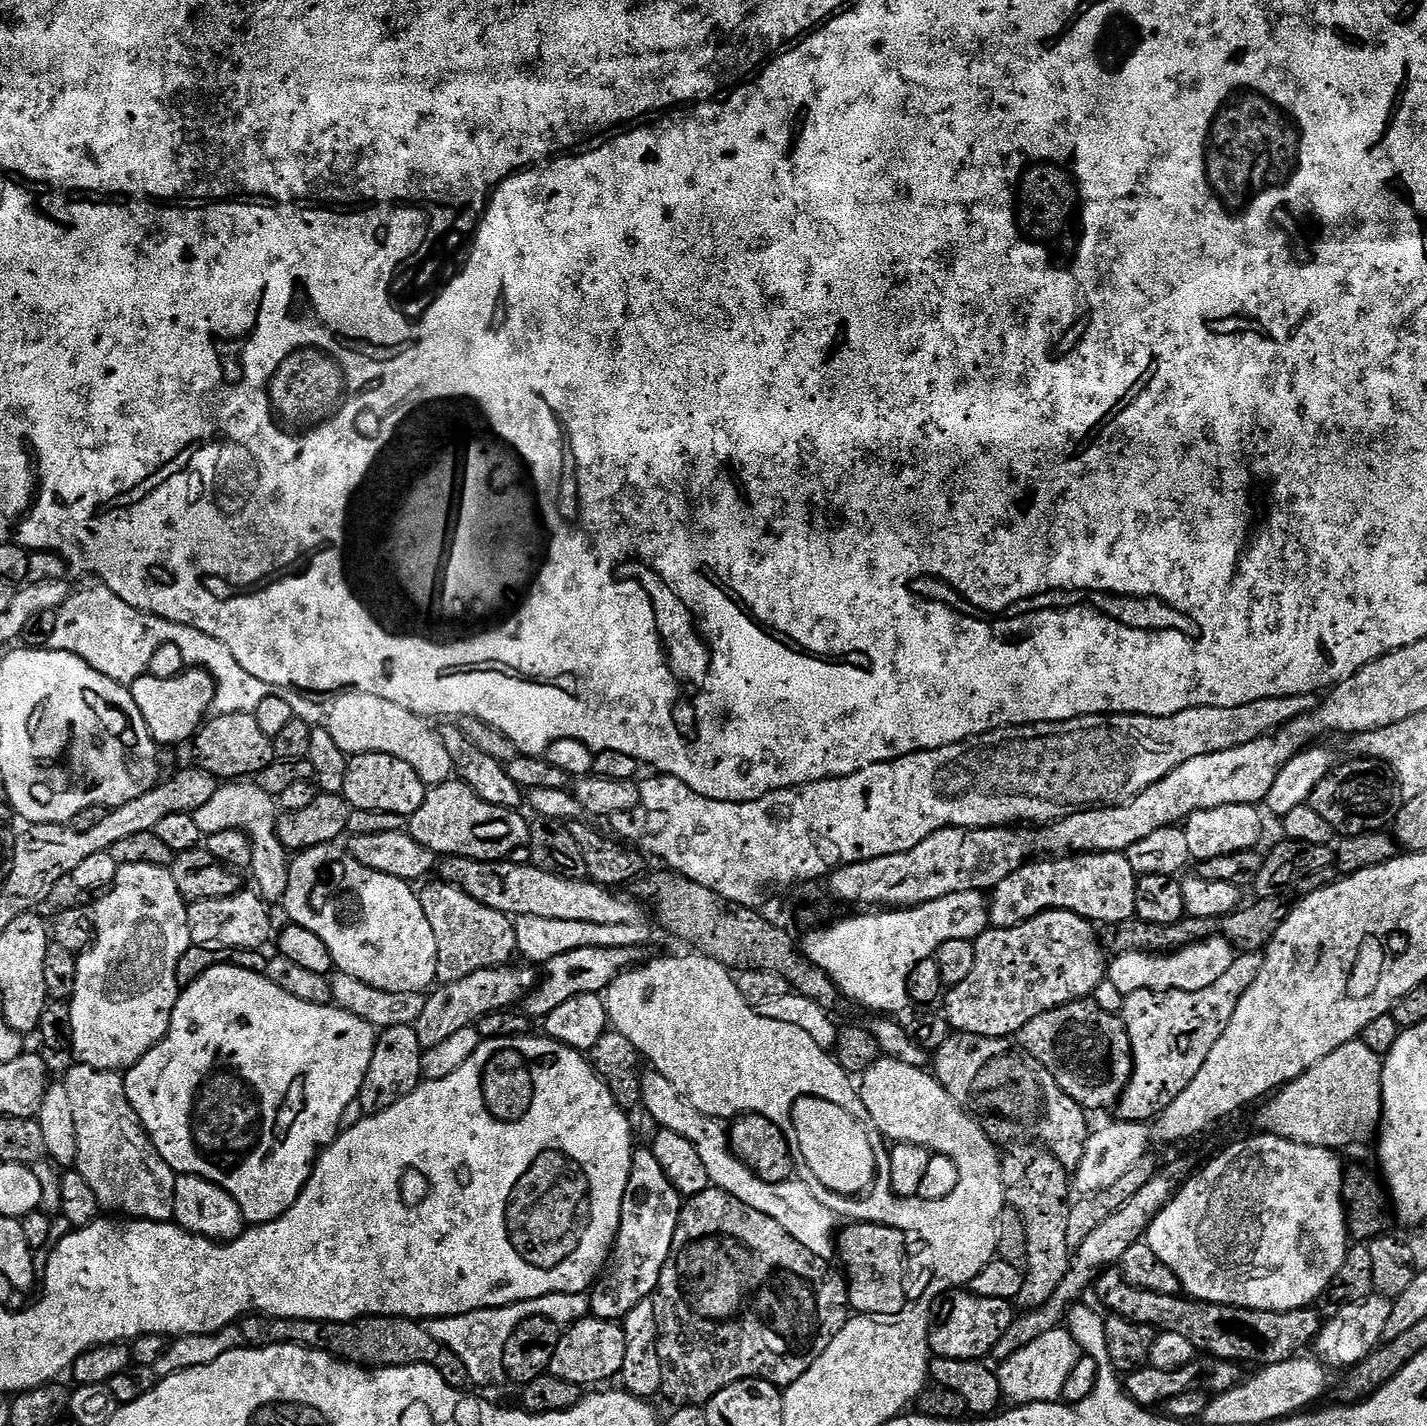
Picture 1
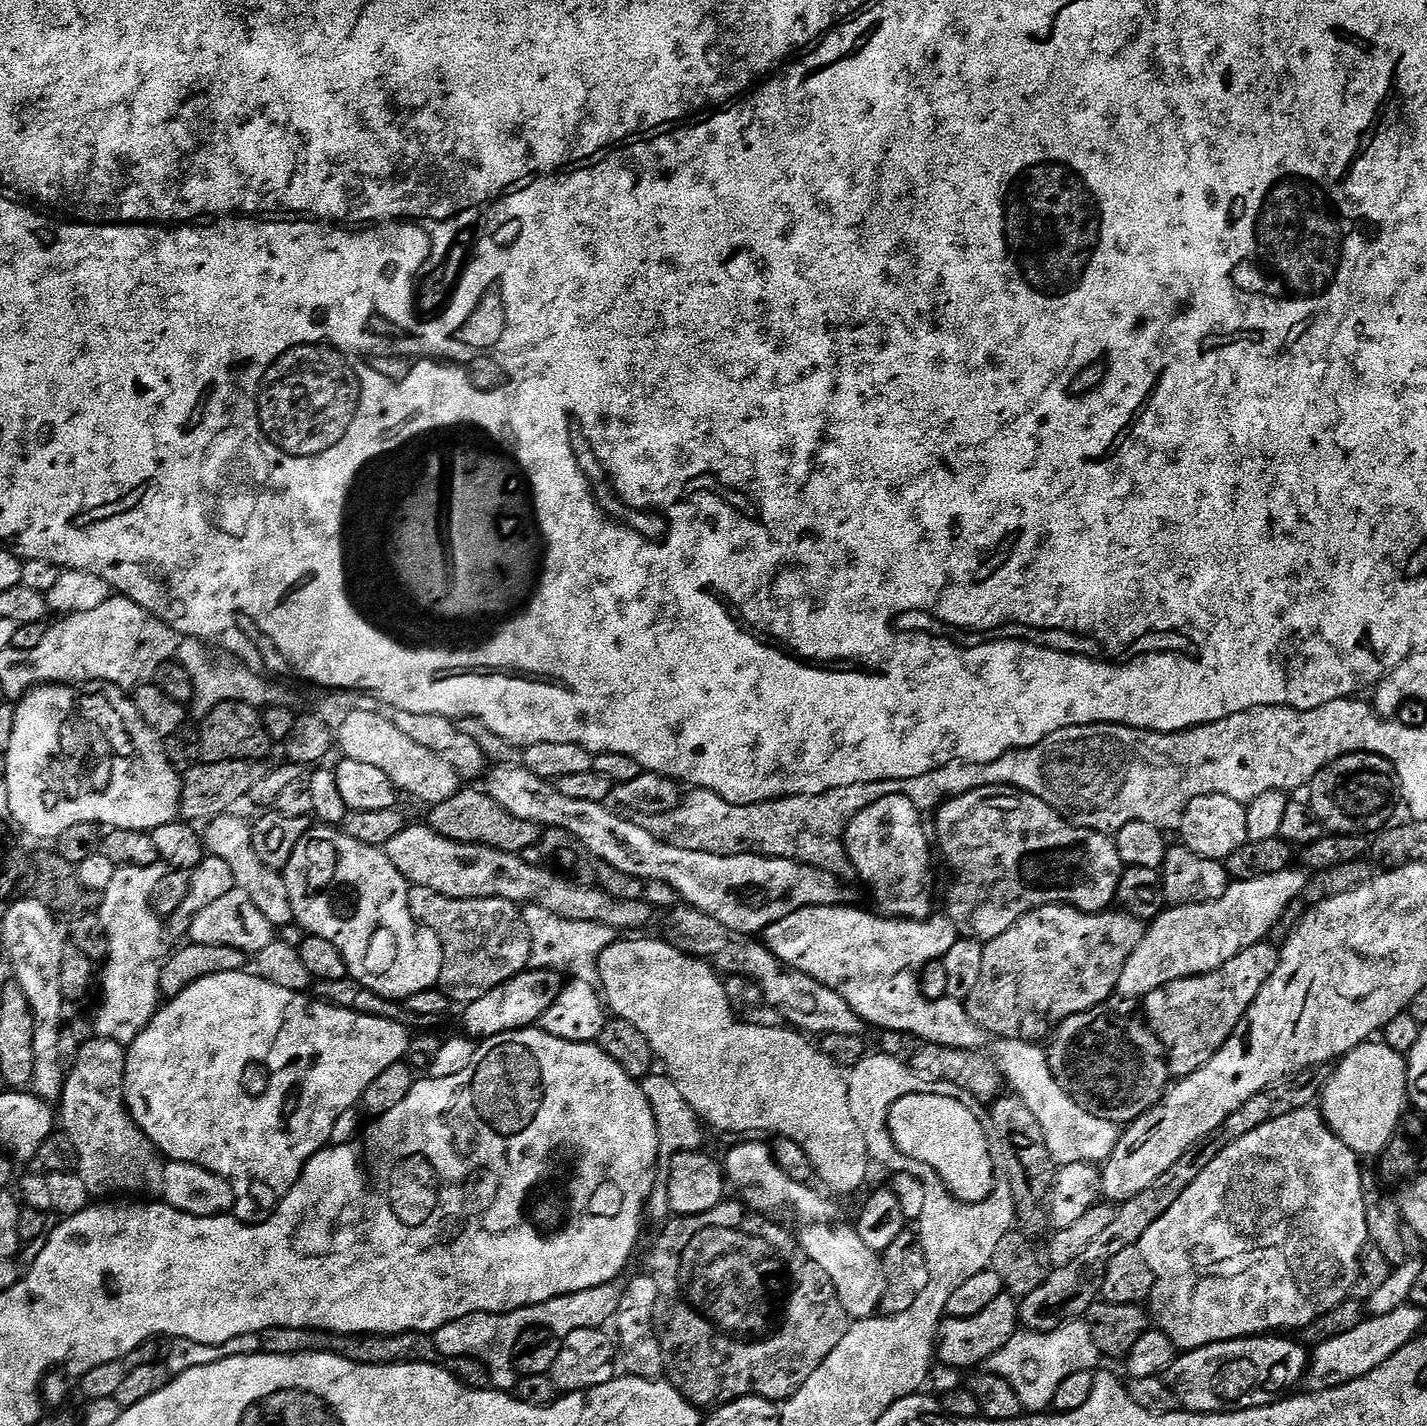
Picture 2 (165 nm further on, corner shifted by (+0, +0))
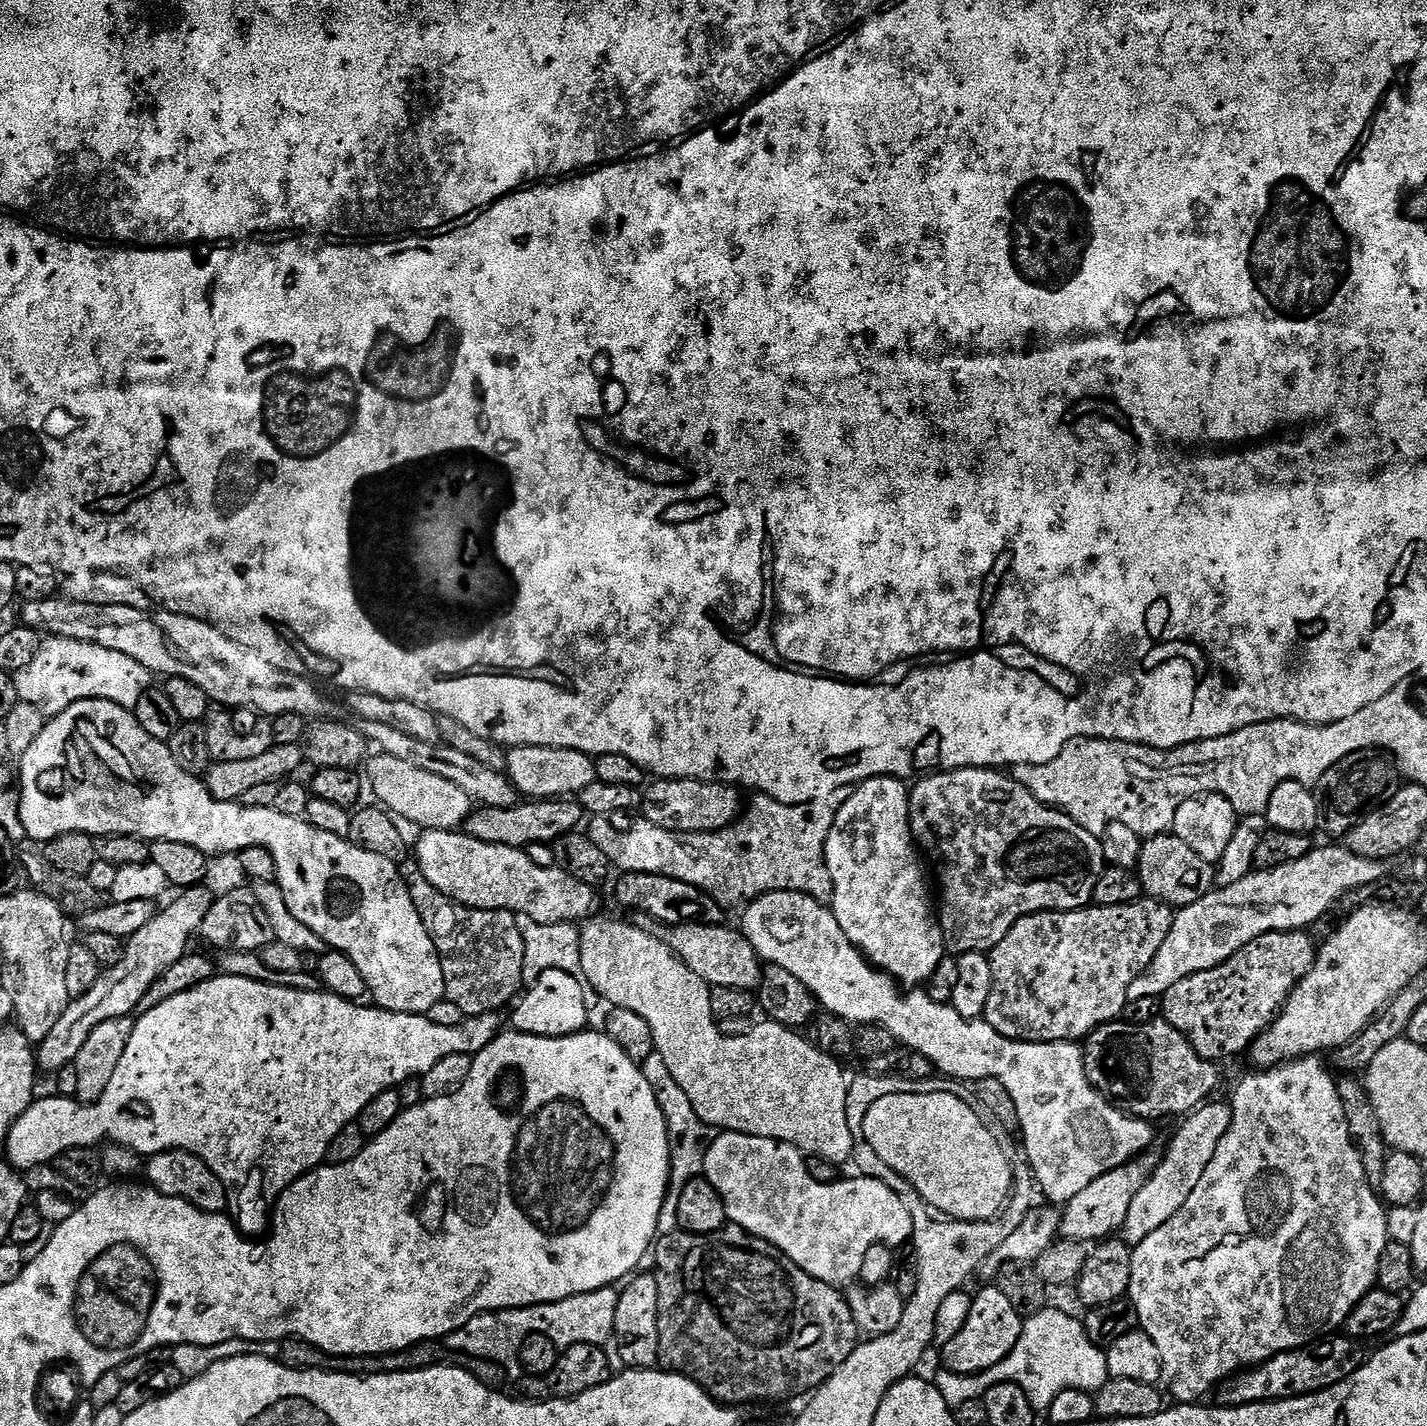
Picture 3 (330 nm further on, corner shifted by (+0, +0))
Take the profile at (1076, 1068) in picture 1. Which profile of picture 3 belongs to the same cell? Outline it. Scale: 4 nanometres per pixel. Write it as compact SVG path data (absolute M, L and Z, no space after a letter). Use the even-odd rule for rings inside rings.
M1161 1018L1151 1020L1145 1024L1129 1024L1127 1022L1113 1022L1111 1024L1103 1024L1101 1028L1095 1028L1091 1034L1083 1041L1082 1051L1084 1053L1084 1069L1086 1070L1086 1078L1096 1087L1096 1091L1108 1097L1109 1100L1117 1105L1123 1106L1133 1117L1149 1122L1157 1122L1156 1120L1164 1120L1167 1116L1176 1116L1175 1118L1183 1118L1196 1111L1201 1104L1209 1099L1208 1096L1220 1084L1220 1072L1215 1063L1211 1060L1204 1060L1196 1053L1194 1046L1190 1046L1190 1042L1179 1032L1174 1030L1174 1026L1170 1026L1168 1021Z

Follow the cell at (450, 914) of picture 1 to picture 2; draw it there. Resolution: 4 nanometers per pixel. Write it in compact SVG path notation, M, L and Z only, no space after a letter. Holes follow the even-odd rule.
M409 887L410 914L420 924L426 925L442 946L442 974L439 989L453 1005L467 1006L478 1002L482 994L490 994L498 986L525 971L532 963L532 939L524 921L523 911L509 900L502 898L446 898L434 890Z

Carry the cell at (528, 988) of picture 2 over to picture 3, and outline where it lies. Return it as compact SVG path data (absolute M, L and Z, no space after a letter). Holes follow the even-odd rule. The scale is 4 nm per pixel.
M216 974L211 980L202 982L201 985L194 989L186 990L184 993L178 994L176 997L170 998L168 1001L162 1002L161 1005L155 1006L145 1017L137 1019L132 1026L132 1033L130 1038L126 1042L126 1051L122 1054L122 1058L118 1061L118 1067L114 1070L114 1078L110 1078L110 1086L106 1086L106 1090L100 1097L98 1097L95 1102L90 1104L81 1104L79 1100L71 1096L59 1096L57 1094L51 1094L45 1098L45 1100L40 1100L41 1098L33 1099L32 1105L26 1110L26 1114L22 1114L22 1118L18 1118L18 1122L14 1122L14 1126L10 1130L8 1135L8 1146L6 1149L6 1160L7 1163L11 1164L13 1168L17 1170L27 1170L38 1166L39 1164L52 1164L58 1158L58 1154L62 1154L66 1150L71 1148L91 1148L95 1149L97 1146L103 1145L107 1142L112 1146L119 1146L121 1148L131 1148L137 1156L141 1158L147 1158L149 1156L157 1156L159 1152L174 1152L182 1151L189 1152L191 1156L197 1156L202 1163L211 1170L214 1175L222 1182L222 1186L226 1190L228 1195L228 1206L227 1211L230 1213L231 1219L234 1221L237 1229L245 1237L256 1238L259 1232L267 1233L270 1228L270 1213L275 1209L276 1202L279 1200L282 1193L287 1190L294 1182L299 1178L299 1176L305 1176L307 1172L311 1172L313 1168L319 1168L325 1163L328 1151L330 1150L330 1142L334 1142L336 1135L340 1133L341 1130L346 1127L346 1125L353 1123L359 1117L360 1111L366 1106L366 1102L370 1102L370 1098L378 1098L378 1094L383 1092L391 1092L399 1088L400 1085L406 1084L408 1080L414 1080L417 1078L423 1078L424 1075L429 1072L434 1066L438 1066L438 1062L442 1062L442 1058L450 1058L450 1054L466 1054L467 1056L473 1057L477 1052L482 1051L486 1046L490 1046L490 1042L494 1042L497 1036L501 1035L502 1027L500 1028L500 1018L502 1018L500 1012L487 1012L481 1016L469 1016L462 1021L458 1026L454 1027L444 1027L438 1026L438 1022L430 1022L427 1015L417 1014L414 1012L387 1012L384 1008L377 1008L375 1006L369 1006L369 1008L363 1008L365 1005L360 1002L353 1002L350 1000L343 1000L342 997L336 996L333 992L327 990L319 990L320 992L303 992L300 988L292 988L293 986L266 986L262 982L254 982L253 980L247 980L246 978L234 978L233 976L225 976L223 974Z

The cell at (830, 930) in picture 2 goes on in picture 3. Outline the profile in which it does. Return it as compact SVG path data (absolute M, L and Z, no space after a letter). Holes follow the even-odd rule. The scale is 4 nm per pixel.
M766 892L762 896L757 896L755 900L747 905L748 908L744 912L744 925L742 931L744 937L750 942L750 946L754 946L754 950L759 954L761 961L765 965L773 964L774 966L782 966L782 970L790 970L790 974L794 974L794 978L798 978L798 982L802 982L802 986L806 986L812 995L815 996L817 1005L825 1013L837 1016L848 1021L849 1024L855 1026L857 1024L881 1024L886 1030L890 1030L890 1034L896 1040L897 1045L910 1049L912 1052L924 1056L932 1063L933 1069L941 1077L951 1078L954 1081L971 1082L981 1080L982 1078L998 1078L1006 1086L1006 1090L1010 1094L1010 1098L1016 1104L1016 1124L1020 1132L1024 1135L1024 1152L1026 1161L1032 1168L1032 1174L1035 1177L1035 1183L1038 1185L1039 1191L1044 1191L1045 1201L1051 1202L1056 1206L1063 1206L1074 1198L1074 1194L1086 1190L1086 1186L1090 1186L1090 1182L1094 1182L1098 1178L1102 1178L1102 1174L1106 1174L1115 1168L1121 1168L1122 1165L1129 1163L1133 1158L1139 1157L1141 1154L1147 1153L1148 1148L1152 1144L1152 1128L1153 1125L1149 1121L1133 1118L1127 1111L1121 1110L1108 1097L1096 1091L1096 1087L1086 1078L1086 1070L1084 1069L1084 1053L1081 1045L1076 1042L1063 1040L1062 1042L1054 1042L1053 1044L1023 1044L1020 1040L1007 1040L1002 1034L998 1034L998 1030L994 1030L994 1026L990 1026L987 1020L981 1018L978 1020L967 1020L958 1014L958 1010L954 1010L951 1004L935 1004L930 999L927 991L912 990L908 997L903 1000L900 996L892 996L892 988L894 989L894 981L892 977L886 973L872 967L865 960L864 955L848 941L846 934L842 934L842 926L838 926L838 918L834 918L831 907L822 905L816 901L815 895L806 892Z

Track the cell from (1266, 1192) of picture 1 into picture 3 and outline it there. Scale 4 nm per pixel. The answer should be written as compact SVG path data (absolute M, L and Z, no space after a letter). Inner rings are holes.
M1319 1055L1302 1056L1298 1060L1278 1064L1275 1068L1256 1070L1253 1071L1253 1076L1246 1077L1237 1086L1236 1093L1230 1099L1232 1121L1228 1132L1218 1142L1218 1150L1214 1150L1214 1158L1210 1158L1206 1174L1202 1174L1198 1186L1194 1186L1190 1198L1186 1198L1186 1206L1182 1206L1182 1210L1178 1210L1178 1214L1174 1214L1174 1218L1170 1218L1166 1226L1158 1226L1158 1230L1154 1230L1150 1238L1142 1238L1142 1242L1132 1248L1127 1299L1136 1311L1139 1331L1146 1333L1150 1342L1154 1342L1154 1346L1158 1348L1160 1379L1167 1395L1171 1399L1173 1396L1177 1405L1203 1401L1200 1399L1208 1391L1209 1395L1237 1372L1256 1368L1283 1352L1309 1347L1317 1340L1343 1329L1350 1310L1358 1306L1367 1292L1377 1287L1378 1262L1390 1242L1390 1216L1389 1213L1384 1213L1386 1208L1377 1189L1366 1178L1356 1141L1352 1138L1350 1126L1346 1126L1346 1112L1336 1089L1337 1081L1332 1080L1333 1073L1326 1064L1324 1069L1320 1059Z

